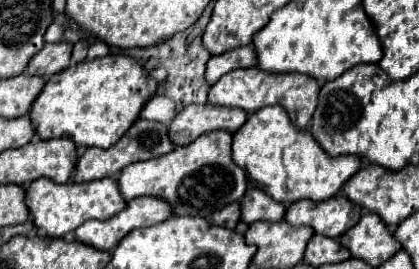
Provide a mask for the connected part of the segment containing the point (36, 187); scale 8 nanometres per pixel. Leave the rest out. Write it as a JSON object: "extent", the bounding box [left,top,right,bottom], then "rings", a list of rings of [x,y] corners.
{"extent":[26,179,126,237],"rings":[[[36,179],[26,187],[26,205],[36,229],[46,229],[48,237],[68,237],[76,227],[88,219],[110,219],[126,207],[126,201],[118,193],[114,179],[90,181],[90,183],[52,183],[50,179]]]}

